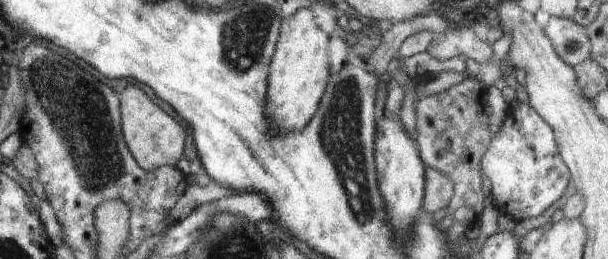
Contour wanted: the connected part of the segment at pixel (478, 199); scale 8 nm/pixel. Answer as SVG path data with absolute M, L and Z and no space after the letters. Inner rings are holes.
M470 77L448 90L426 95L417 101L415 141L421 160L446 174L453 183L454 193L447 205L454 223L460 221L473 228L480 223L484 209L481 186L481 157L491 142L488 116L491 108L487 105L487 86L477 77Z

